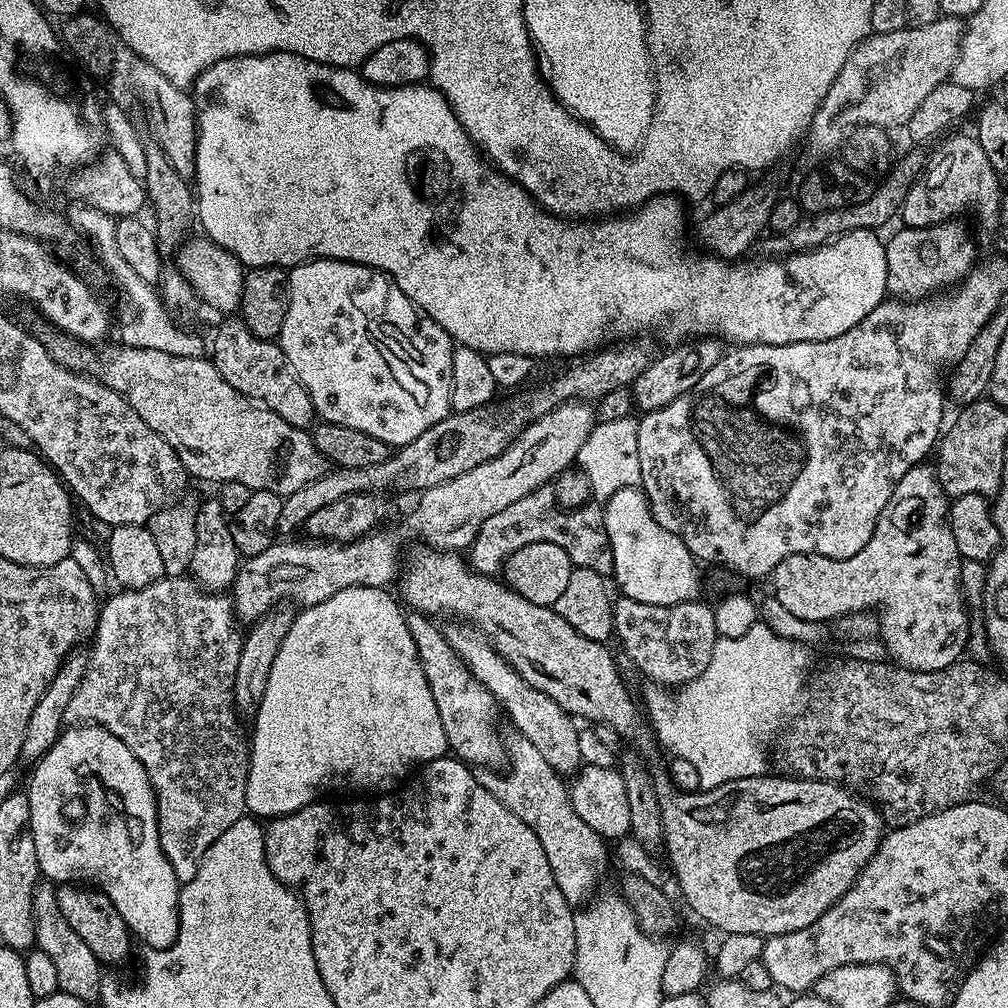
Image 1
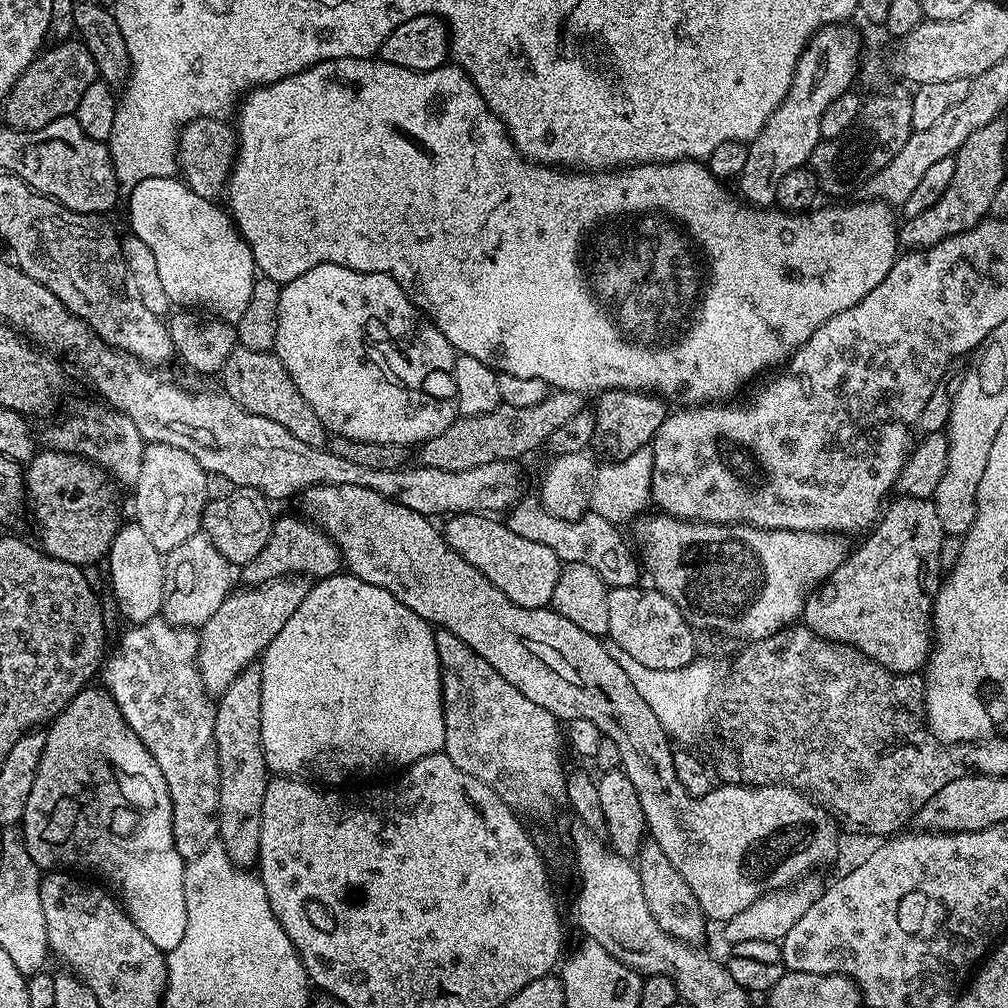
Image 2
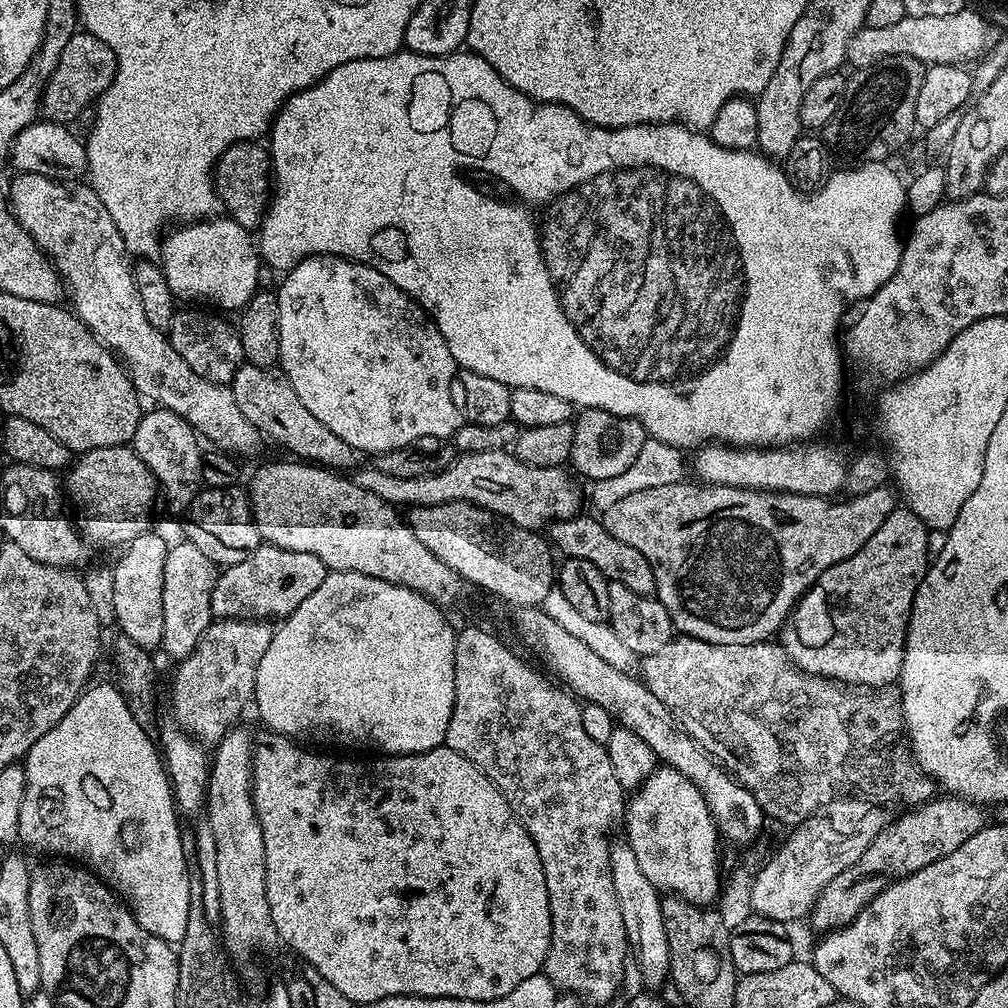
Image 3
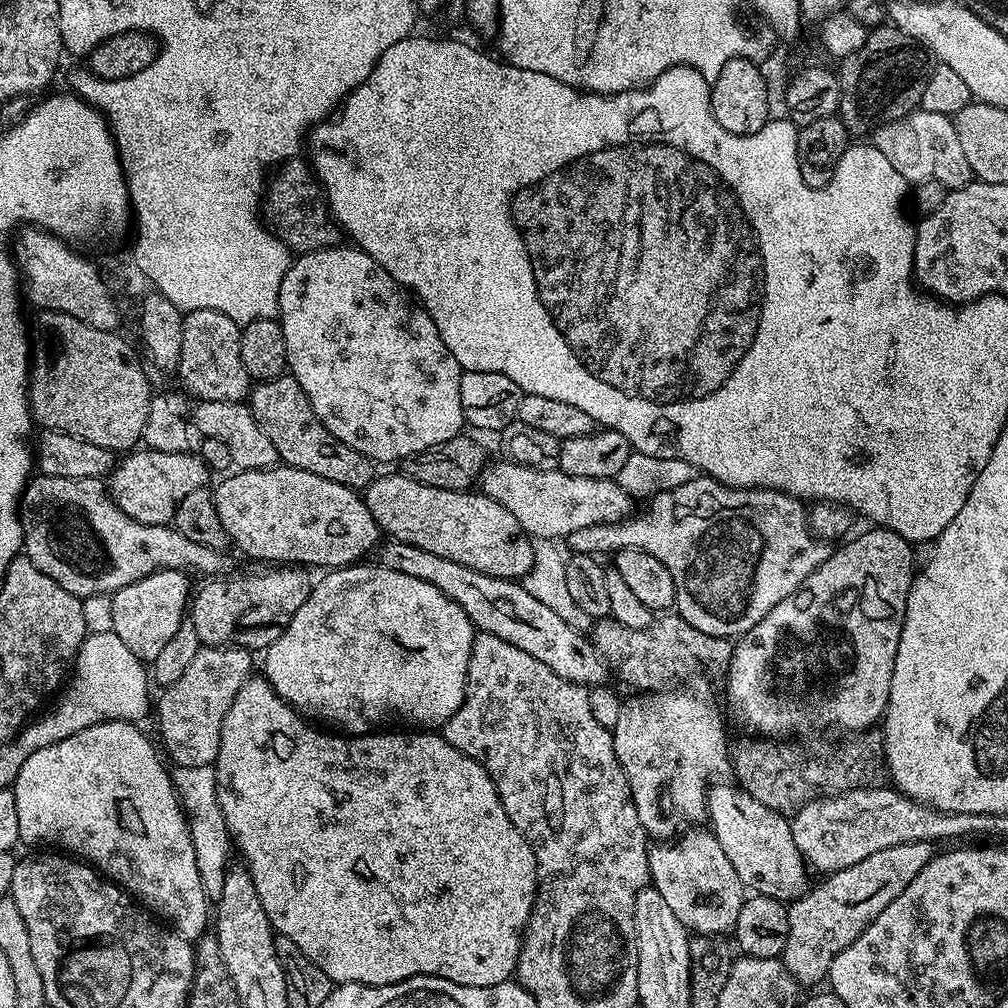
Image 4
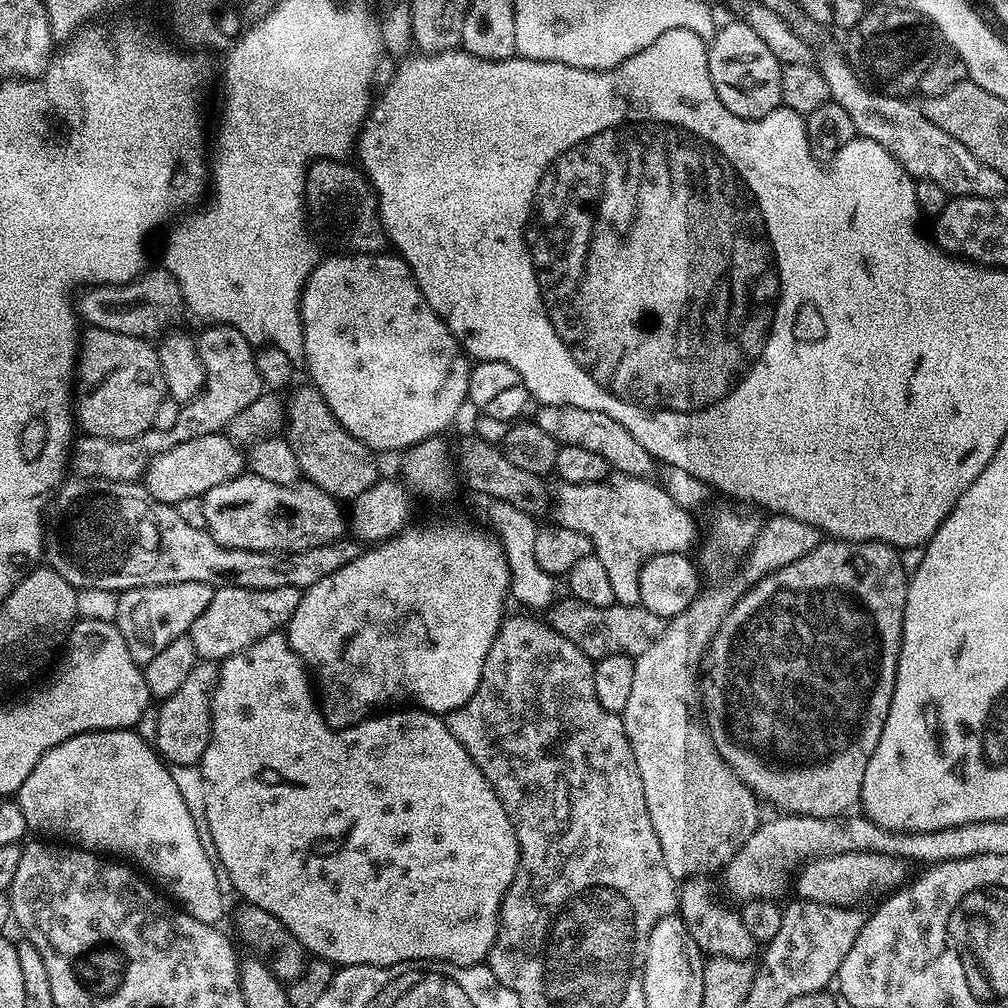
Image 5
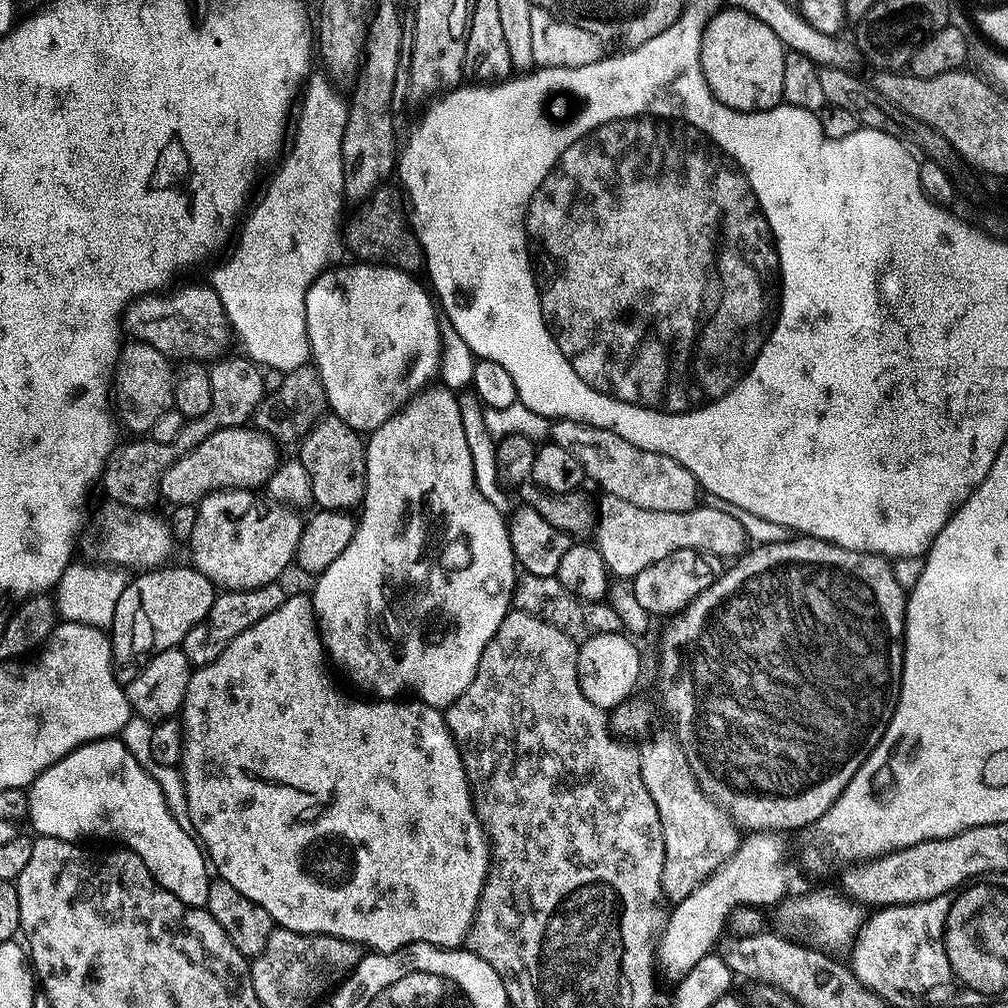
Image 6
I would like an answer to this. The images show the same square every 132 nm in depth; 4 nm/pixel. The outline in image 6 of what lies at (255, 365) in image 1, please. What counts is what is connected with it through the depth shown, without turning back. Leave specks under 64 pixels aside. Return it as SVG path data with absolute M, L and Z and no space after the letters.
M328 414L316 423L299 441L298 458L310 474L310 486L315 507L329 512L352 510L364 499L367 476L366 440L349 424Z

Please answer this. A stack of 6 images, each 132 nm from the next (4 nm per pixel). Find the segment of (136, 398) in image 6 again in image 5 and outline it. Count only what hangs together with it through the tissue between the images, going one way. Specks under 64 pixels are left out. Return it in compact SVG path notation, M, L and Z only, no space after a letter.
M91 326L83 329L74 369L74 420L81 433L107 440L129 440L149 432L165 398L162 366L147 339Z

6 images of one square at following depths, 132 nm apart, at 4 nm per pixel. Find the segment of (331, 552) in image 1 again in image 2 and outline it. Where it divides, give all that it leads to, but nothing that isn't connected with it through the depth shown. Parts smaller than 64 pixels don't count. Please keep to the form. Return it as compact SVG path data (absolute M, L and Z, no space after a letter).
M285 578L282 580L271 580L265 584L253 584L241 587L228 593L228 597L218 606L218 611L209 618L199 629L200 649L198 650L198 670L202 674L204 688L209 696L218 698L232 682L246 670L246 666L257 663L263 657L264 652L270 646L274 638L278 638L278 630L290 622L290 614L302 606L306 598L310 584L304 578Z

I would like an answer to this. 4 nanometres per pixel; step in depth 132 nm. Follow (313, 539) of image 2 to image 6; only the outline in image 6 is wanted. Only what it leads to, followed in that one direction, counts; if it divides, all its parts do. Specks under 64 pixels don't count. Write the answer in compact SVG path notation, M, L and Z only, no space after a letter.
M279 583L221 591L210 606L210 614L206 619L198 622L194 630L190 630L190 634L186 634L182 645L186 658L193 666L209 664L211 660L218 658L218 654L222 654L222 650L231 640L242 634L242 630L250 630L254 622L262 622L266 614L274 614L274 610L278 610L285 599Z

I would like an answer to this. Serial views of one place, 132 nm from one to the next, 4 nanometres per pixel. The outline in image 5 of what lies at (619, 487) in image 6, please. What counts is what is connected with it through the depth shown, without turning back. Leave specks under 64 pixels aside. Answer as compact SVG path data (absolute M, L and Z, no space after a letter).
M542 404L535 409L534 423L542 426L546 434L556 440L557 445L582 446L582 450L594 450L594 454L602 454L609 469L621 472L627 476L647 477L648 467L654 464L651 456L638 442L634 442L632 435L614 418L607 417L598 410L582 410L582 406L554 406Z

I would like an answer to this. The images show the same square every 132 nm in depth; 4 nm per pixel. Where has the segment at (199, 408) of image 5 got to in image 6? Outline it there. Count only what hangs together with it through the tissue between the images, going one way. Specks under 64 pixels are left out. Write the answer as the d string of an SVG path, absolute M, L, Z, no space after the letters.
M243 354L225 355L217 359L208 369L210 374L210 390L214 390L214 398L210 410L198 418L188 420L182 434L172 444L159 444L150 438L132 438L129 444L121 443L108 457L102 477L104 496L117 500L131 508L151 509L152 503L158 500L160 476L175 460L185 456L191 448L198 446L207 436L223 428L238 428L251 421L256 408L264 400L264 373Z

